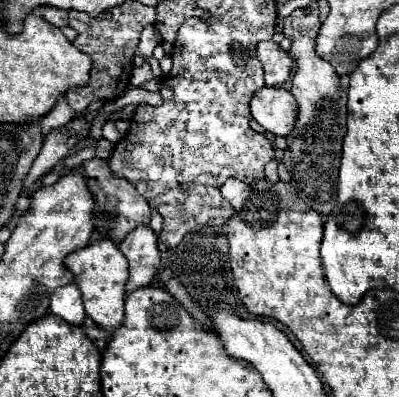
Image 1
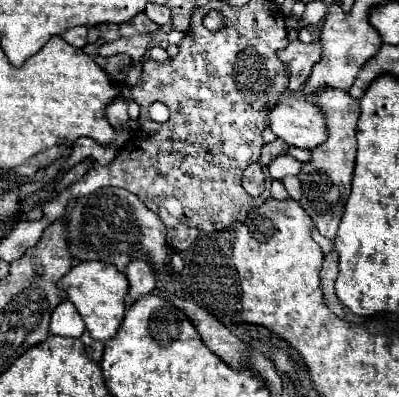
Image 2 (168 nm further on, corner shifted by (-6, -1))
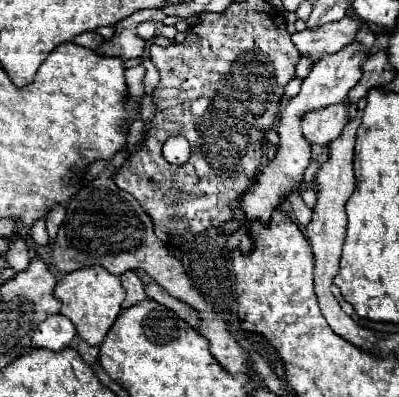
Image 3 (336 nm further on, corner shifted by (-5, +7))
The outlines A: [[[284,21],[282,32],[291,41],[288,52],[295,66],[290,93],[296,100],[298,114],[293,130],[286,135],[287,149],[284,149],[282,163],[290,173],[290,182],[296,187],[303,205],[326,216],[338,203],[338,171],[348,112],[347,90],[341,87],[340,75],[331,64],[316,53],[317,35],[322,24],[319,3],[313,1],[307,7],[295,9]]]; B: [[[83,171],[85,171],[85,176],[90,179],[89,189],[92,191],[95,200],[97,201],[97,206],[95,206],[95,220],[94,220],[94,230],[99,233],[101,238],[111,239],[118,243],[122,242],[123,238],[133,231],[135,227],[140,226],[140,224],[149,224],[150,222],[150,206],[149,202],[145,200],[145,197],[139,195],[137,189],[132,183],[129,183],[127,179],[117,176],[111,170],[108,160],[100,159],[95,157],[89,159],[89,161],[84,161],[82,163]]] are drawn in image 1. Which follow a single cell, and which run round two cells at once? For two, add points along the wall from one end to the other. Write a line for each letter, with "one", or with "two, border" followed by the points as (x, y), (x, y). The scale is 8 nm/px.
A: one
B: one

